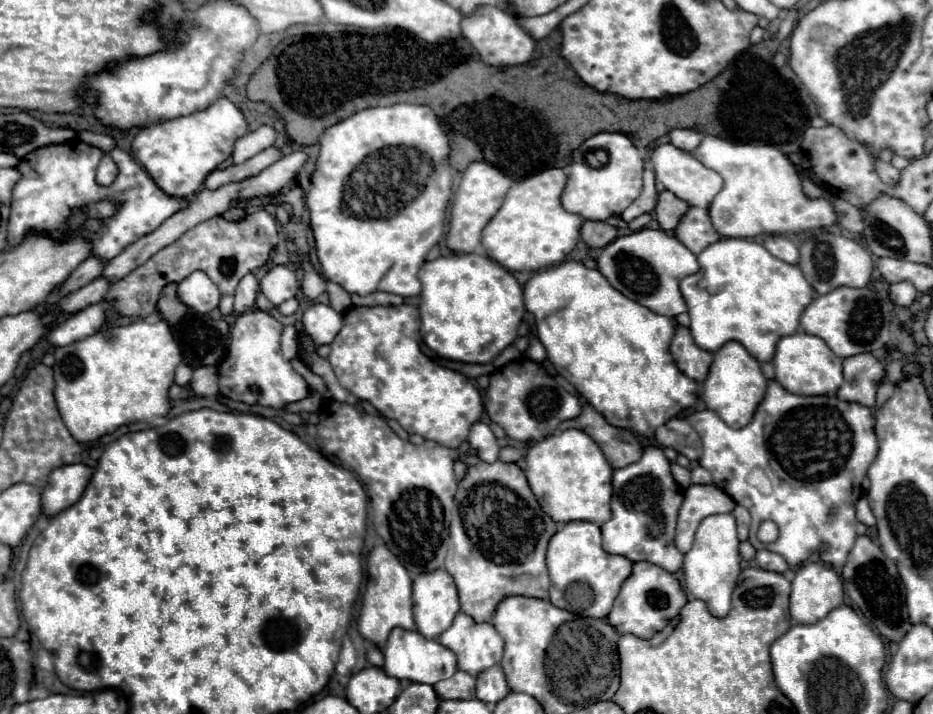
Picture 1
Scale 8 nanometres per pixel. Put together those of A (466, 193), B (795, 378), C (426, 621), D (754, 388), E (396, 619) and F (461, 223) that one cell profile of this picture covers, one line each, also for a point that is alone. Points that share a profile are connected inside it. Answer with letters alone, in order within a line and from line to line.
A F
B
C
D
E

